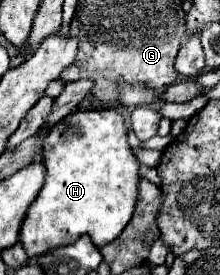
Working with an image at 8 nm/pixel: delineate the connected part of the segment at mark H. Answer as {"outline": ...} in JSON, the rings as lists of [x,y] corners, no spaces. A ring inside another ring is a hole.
{"outline":[[[114,109],[70,113],[46,135],[42,157],[46,181],[26,211],[18,237],[28,257],[70,245],[80,235],[90,235],[98,247],[114,241],[134,213],[140,179],[122,115]]]}

